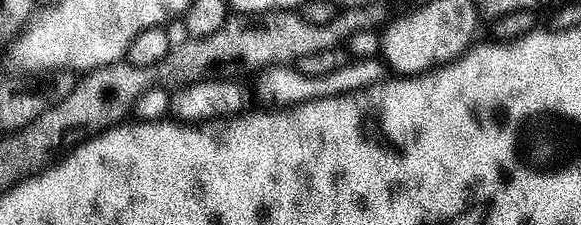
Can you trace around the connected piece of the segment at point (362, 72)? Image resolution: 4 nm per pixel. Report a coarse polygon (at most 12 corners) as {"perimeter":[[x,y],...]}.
{"perimeter":[[378,58],[350,61],[327,78],[270,66],[255,81],[266,105],[289,108],[387,81]]}

